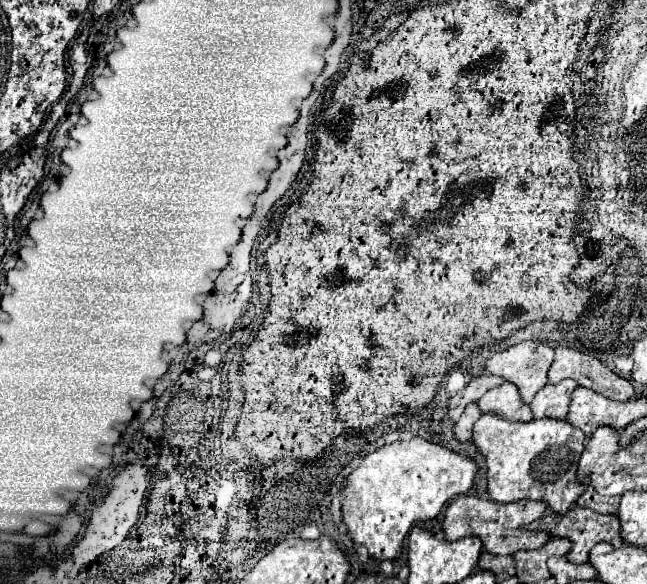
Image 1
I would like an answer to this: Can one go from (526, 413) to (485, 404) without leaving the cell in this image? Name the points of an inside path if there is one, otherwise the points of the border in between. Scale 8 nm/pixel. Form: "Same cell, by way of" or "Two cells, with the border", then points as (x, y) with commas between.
Same cell, by way of (518, 413)

